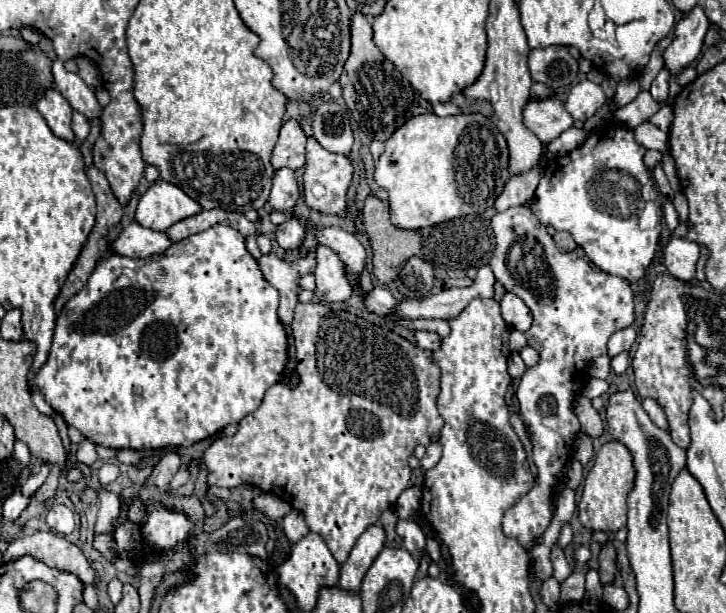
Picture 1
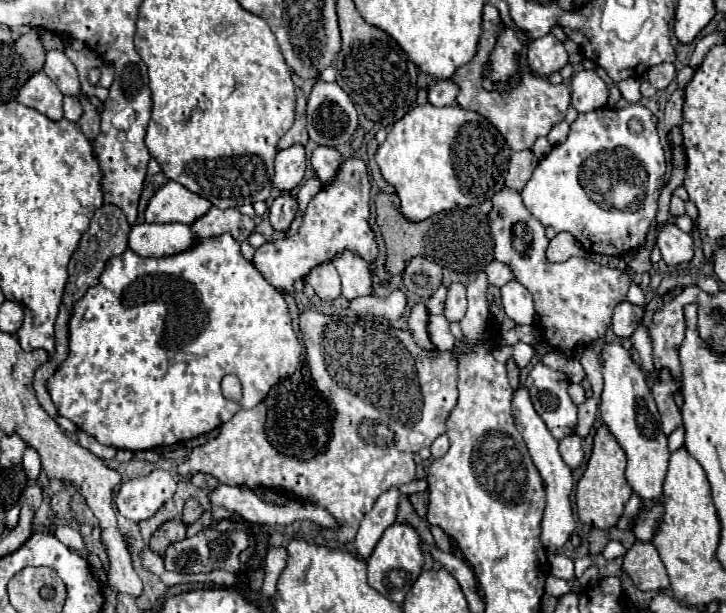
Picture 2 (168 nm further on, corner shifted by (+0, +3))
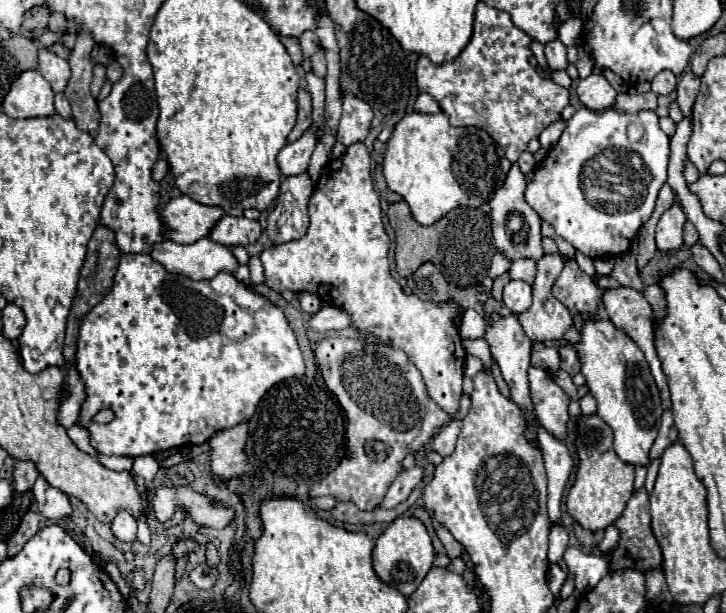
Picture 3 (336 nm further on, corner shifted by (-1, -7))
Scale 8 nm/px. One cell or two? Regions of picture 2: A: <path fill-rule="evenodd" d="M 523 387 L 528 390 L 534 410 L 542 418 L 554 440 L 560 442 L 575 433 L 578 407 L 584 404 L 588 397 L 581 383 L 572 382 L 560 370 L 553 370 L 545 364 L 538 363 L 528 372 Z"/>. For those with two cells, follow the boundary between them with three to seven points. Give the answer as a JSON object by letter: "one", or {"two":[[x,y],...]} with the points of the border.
{"A":{"two":[[571,381],[567,386],[567,394],[577,407]]}}

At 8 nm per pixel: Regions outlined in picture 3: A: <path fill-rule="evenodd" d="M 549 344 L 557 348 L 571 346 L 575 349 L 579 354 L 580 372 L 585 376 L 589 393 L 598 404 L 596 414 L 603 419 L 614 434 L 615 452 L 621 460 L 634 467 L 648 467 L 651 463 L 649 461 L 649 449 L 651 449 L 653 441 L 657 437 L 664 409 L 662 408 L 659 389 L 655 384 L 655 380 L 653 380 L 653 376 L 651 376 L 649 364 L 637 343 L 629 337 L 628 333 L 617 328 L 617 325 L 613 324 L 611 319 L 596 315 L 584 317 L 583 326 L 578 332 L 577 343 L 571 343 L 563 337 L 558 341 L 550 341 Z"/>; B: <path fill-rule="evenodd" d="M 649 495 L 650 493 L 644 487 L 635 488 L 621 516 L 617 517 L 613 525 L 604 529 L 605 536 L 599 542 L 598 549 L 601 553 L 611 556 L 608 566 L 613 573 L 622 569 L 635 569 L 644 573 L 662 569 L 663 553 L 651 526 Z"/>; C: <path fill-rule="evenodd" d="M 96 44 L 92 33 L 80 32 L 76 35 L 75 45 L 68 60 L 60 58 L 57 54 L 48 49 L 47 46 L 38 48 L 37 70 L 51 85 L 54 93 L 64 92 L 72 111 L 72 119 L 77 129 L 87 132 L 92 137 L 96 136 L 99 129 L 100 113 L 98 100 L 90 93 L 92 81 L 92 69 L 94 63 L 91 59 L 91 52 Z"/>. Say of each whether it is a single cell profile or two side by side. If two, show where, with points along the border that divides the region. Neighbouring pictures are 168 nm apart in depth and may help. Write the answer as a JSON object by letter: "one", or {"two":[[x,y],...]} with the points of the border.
{"A":"one","B":{"two":[[614,525],[618,532],[618,541],[610,551],[610,554]]},"C":{"two":[[68,60],[69,78],[65,84],[64,91]]}}

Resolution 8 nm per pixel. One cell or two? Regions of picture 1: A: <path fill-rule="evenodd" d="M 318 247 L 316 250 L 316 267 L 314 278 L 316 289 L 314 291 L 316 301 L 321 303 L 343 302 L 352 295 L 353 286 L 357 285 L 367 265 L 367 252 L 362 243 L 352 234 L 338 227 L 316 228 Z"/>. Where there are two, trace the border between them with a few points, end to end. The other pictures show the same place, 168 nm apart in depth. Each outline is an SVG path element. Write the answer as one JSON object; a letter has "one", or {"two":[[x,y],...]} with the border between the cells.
{"A":{"two":[[319,244],[325,244],[336,255],[343,265],[345,275],[352,286]]}}

